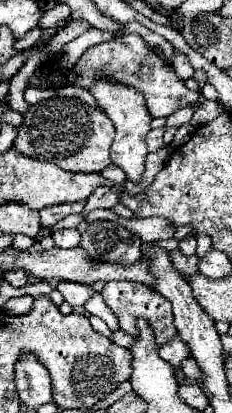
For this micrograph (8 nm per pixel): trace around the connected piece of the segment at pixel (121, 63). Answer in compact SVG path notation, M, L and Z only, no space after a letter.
M126 34L126 36L116 36L108 42L96 44L92 48L88 48L80 60L74 64L74 68L70 70L62 70L58 72L58 64L56 62L48 62L46 72L50 82L56 86L58 84L58 76L62 78L64 86L78 86L78 88L92 88L96 84L96 80L112 80L118 84L126 84L132 86L136 90L142 92L144 100L146 100L146 108L150 112L152 118L166 118L172 112L180 110L180 108L188 108L194 106L202 94L200 90L190 90L186 88L184 80L180 80L174 72L174 68L170 64L166 64L146 42L140 34Z

